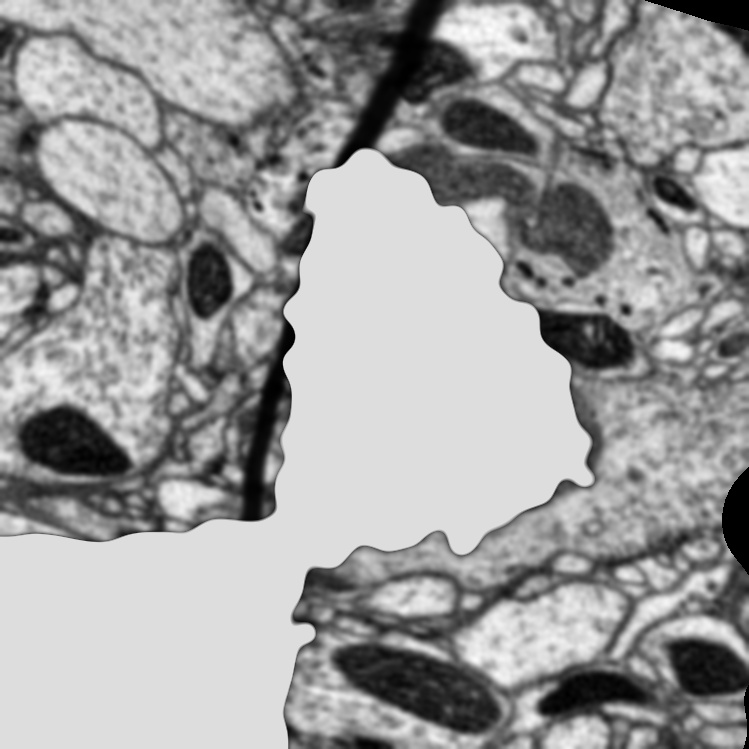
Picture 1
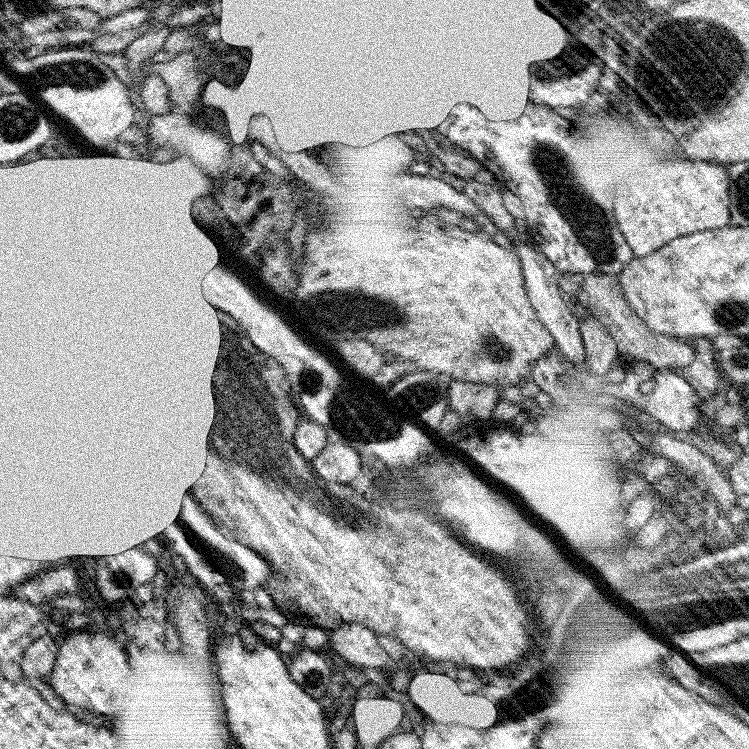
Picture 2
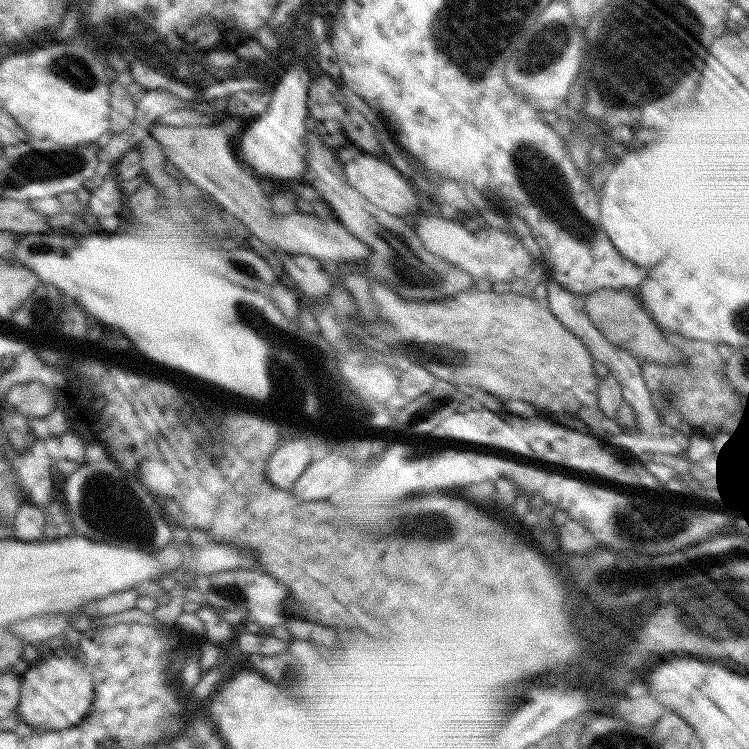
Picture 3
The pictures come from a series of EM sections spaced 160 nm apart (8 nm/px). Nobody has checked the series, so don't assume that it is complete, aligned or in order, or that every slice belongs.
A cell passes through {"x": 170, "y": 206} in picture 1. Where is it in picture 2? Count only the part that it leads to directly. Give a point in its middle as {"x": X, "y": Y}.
{"x": 724, "y": 278}

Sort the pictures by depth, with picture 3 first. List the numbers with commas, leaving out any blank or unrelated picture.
3, 2, 1

